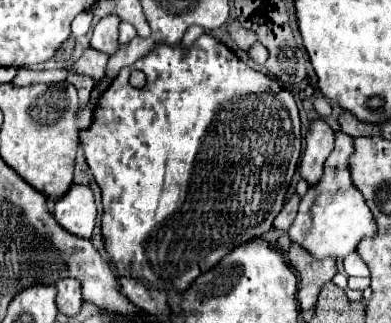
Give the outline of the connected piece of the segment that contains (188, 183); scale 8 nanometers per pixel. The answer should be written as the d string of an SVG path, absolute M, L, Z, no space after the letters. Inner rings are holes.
M201 35L189 47L183 47L181 43L175 43L173 47L157 45L153 51L149 51L145 57L135 61L133 65L121 69L121 73L113 79L113 83L101 93L93 113L93 125L87 131L81 131L79 135L89 169L97 185L101 187L101 195L103 195L103 243L119 269L125 269L129 265L133 271L131 275L145 281L147 287L151 289L185 291L189 283L197 279L197 275L215 267L237 245L243 245L259 237L261 233L267 233L273 227L273 219L277 217L277 213L281 211L285 203L285 193L289 189L289 183L293 179L297 159L301 153L301 125L299 125L297 103L291 93L281 95L281 91L283 89L279 87L277 81L271 81L271 77L267 77L265 73L247 67L243 61L237 59L237 55L231 49L227 49L223 43L219 43L211 35ZM133 69L139 69L145 73L143 89L135 89L129 85L129 73Z

